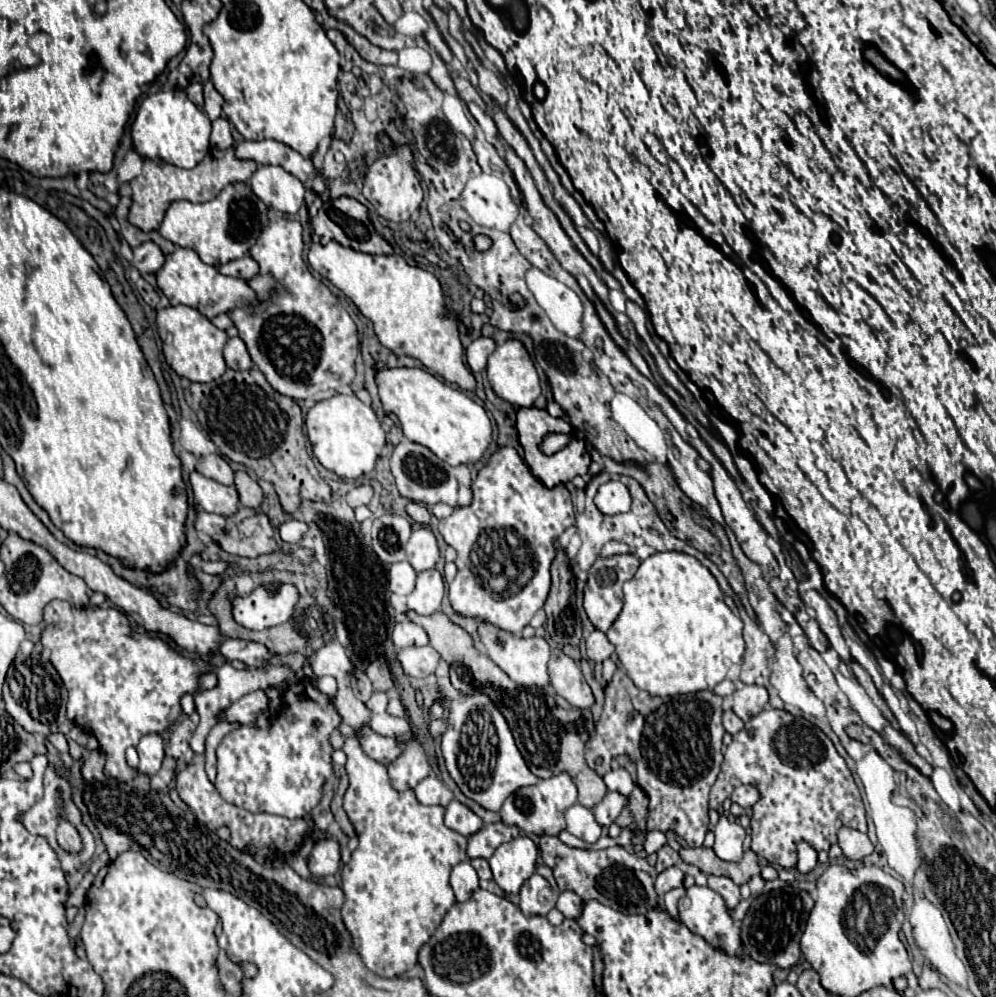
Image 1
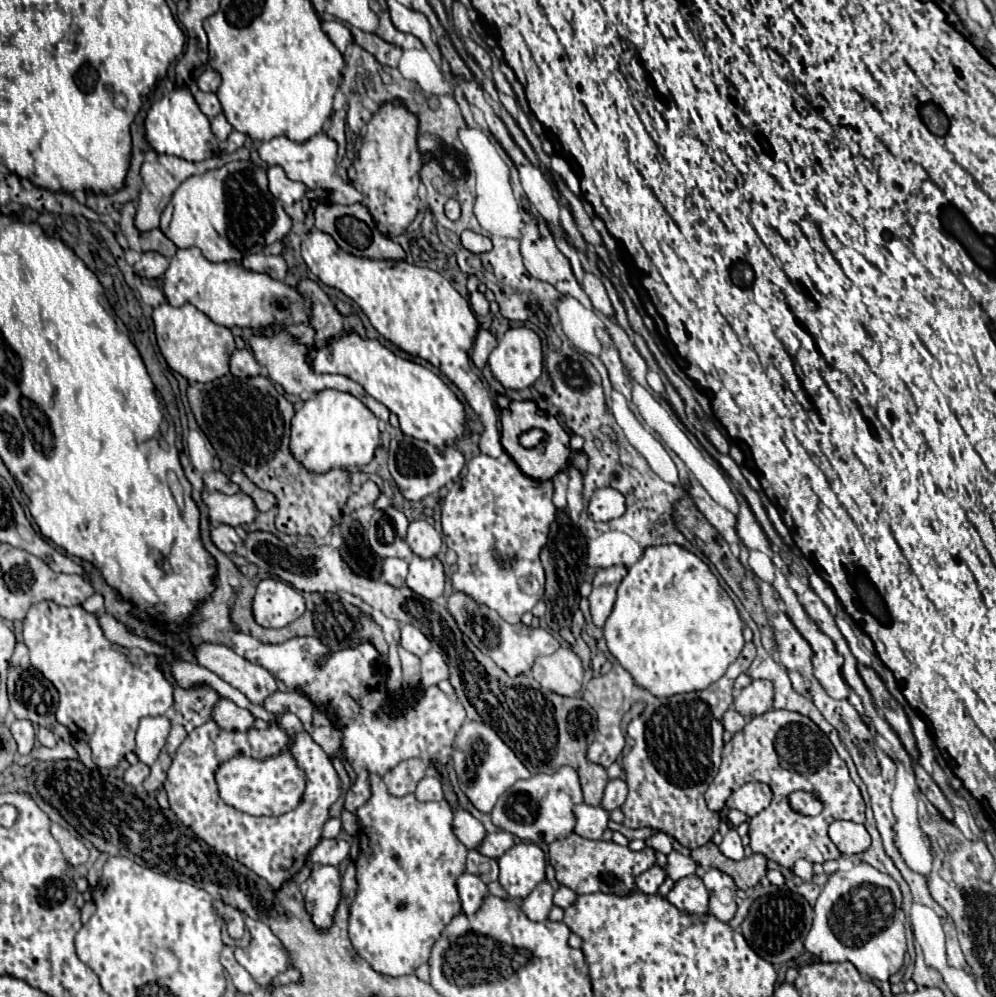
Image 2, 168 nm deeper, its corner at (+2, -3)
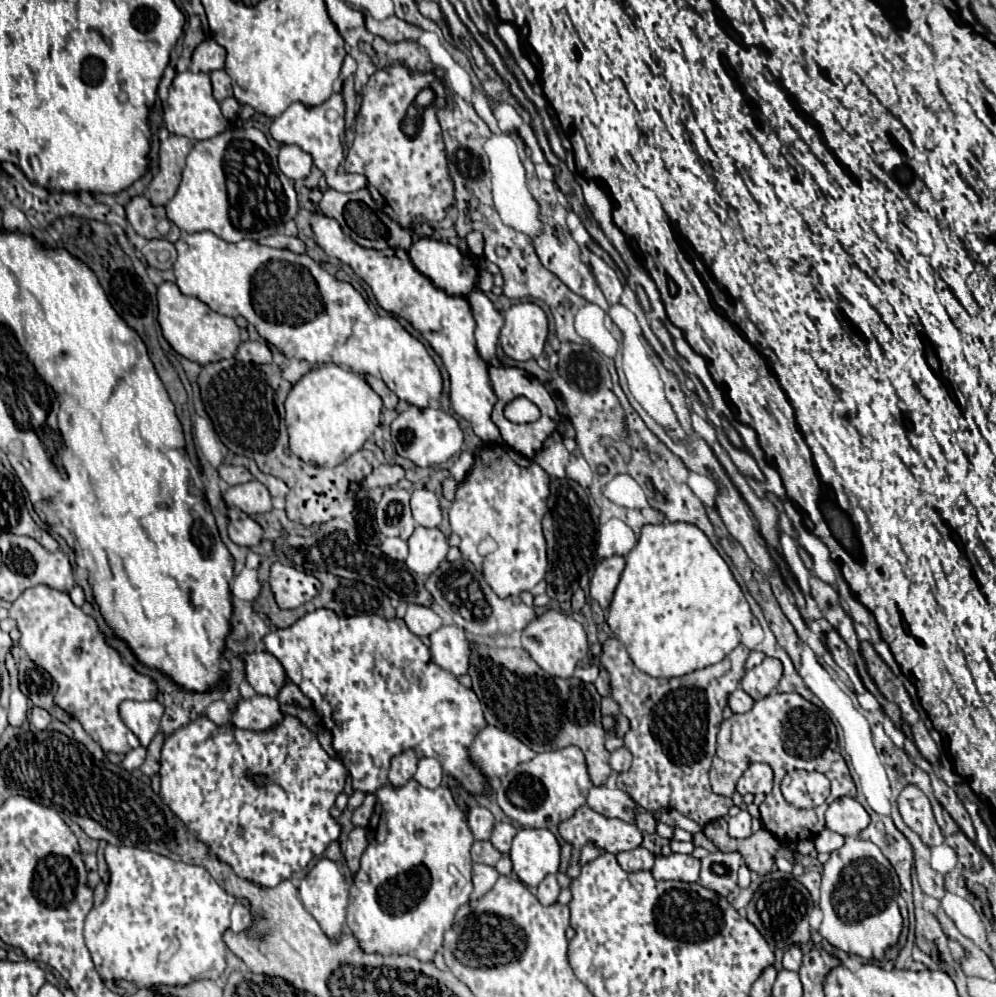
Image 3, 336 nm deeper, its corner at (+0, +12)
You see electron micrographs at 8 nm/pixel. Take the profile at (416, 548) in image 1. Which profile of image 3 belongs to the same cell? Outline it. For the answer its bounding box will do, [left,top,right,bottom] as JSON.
[410,488,442,528]

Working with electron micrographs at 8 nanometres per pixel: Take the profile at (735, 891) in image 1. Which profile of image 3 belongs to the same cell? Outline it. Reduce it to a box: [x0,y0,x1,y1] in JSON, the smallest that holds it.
[700,852,744,896]

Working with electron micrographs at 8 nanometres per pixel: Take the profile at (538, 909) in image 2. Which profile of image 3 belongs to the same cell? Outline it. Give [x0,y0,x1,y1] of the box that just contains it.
[538,876,560,906]

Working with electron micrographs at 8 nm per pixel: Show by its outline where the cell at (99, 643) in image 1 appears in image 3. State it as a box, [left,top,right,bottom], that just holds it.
[8,586,156,754]

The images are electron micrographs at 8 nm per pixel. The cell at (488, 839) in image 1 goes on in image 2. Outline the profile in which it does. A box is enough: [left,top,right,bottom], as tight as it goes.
[478,831,514,859]

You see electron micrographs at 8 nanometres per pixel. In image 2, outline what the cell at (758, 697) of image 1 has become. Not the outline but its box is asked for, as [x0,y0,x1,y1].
[734,681,774,719]

